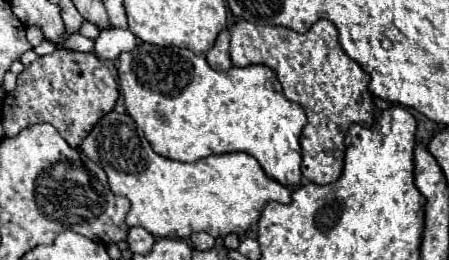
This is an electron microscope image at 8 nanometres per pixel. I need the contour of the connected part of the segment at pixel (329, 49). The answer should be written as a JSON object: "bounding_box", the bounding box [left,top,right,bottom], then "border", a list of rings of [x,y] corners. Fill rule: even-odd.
{"bounding_box":[231,19,373,185],"border":[[[319,19],[307,33],[299,35],[285,27],[237,21],[231,27],[231,61],[235,67],[247,67],[247,65],[259,63],[275,71],[279,83],[283,85],[285,97],[299,103],[307,113],[307,123],[299,137],[301,155],[303,155],[303,165],[301,165],[303,177],[317,185],[327,185],[327,183],[337,181],[343,171],[347,129],[351,123],[359,123],[363,127],[369,127],[373,123],[373,95],[367,89],[371,77],[341,49],[337,41],[335,25],[327,19]]]}

